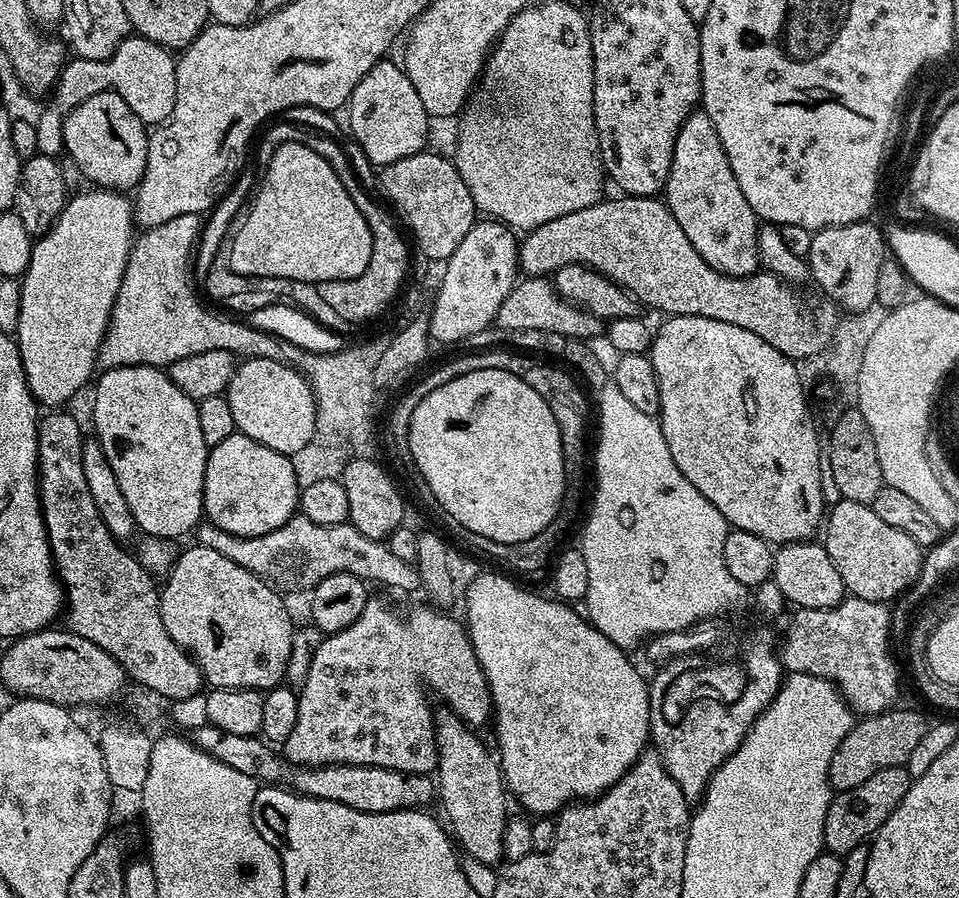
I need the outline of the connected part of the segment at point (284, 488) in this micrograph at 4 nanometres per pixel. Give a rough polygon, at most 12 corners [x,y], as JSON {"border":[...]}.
{"border":[[235,432],[209,448],[207,523],[261,536],[297,515],[290,456]]}

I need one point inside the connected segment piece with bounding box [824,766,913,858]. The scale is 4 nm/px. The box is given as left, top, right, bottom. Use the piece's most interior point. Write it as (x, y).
(853, 817)

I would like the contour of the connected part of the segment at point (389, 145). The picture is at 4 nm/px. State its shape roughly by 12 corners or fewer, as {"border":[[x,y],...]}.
{"border":[[385,58],[354,86],[348,128],[375,166],[425,151],[428,111]]}

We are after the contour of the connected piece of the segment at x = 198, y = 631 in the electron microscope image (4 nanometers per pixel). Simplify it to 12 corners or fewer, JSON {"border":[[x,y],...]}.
{"border":[[193,543],[162,626],[212,688],[277,687],[292,616],[267,580]]}

